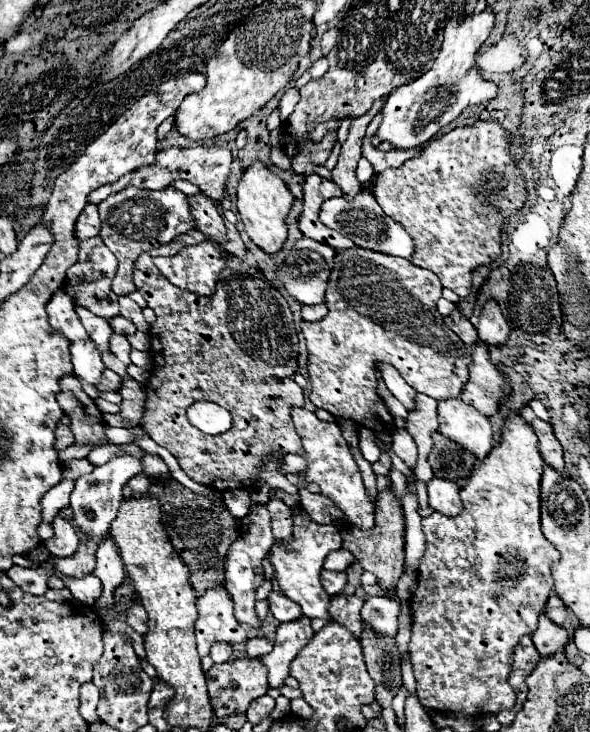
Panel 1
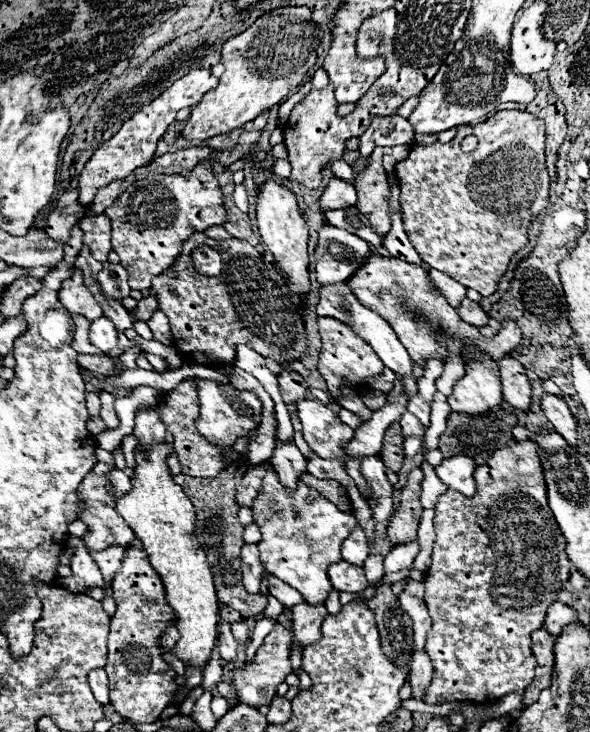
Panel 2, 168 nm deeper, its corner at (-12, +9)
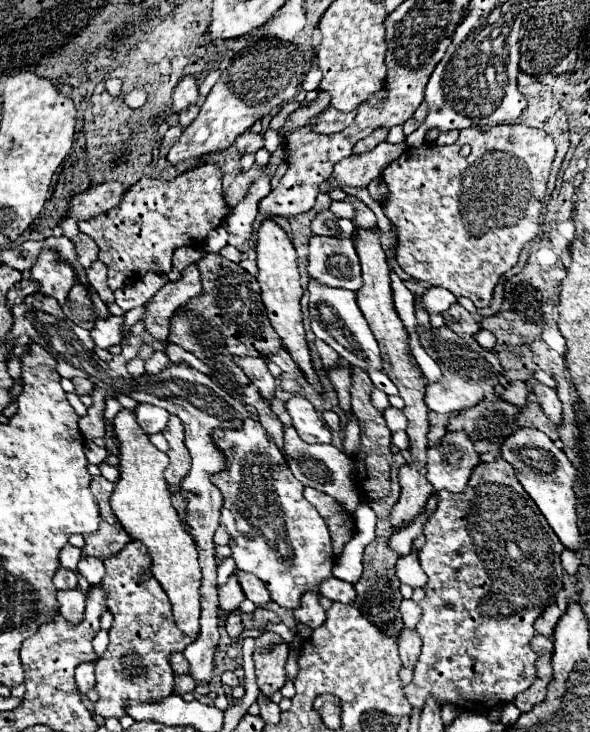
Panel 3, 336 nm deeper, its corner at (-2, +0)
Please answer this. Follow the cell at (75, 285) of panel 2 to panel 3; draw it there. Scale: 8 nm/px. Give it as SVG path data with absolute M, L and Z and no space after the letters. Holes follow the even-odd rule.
M42 250L36 264L30 270L34 282L40 284L40 292L52 296L62 306L70 292L70 284L74 284L74 268L60 260L56 250Z

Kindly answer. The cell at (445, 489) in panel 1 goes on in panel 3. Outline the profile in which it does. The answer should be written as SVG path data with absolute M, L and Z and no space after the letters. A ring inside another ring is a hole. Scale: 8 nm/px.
M446 432L446 436L432 448L428 448L428 480L434 490L464 492L472 470L480 464L480 454L474 450L466 432Z

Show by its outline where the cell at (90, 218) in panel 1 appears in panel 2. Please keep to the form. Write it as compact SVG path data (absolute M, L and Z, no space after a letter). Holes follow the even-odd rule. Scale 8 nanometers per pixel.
M102 213L102 215L81 219L79 225L84 233L82 241L90 249L92 257L100 263L106 263L108 253L112 251L112 247L110 247L110 219Z

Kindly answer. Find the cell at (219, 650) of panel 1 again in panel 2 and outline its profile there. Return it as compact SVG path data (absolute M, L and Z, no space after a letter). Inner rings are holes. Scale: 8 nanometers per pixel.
M232 623L232 635L238 641L238 645L246 645L248 637L250 637L250 631L244 623Z

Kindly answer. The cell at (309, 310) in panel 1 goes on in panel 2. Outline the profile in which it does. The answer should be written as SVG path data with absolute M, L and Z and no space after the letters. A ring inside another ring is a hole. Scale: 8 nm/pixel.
M334 283L334 285L324 285L324 287L320 287L320 301L318 301L318 305L316 305L316 313L318 313L320 317L334 317L334 319L340 319L340 321L352 325L352 327L358 331L358 335L360 335L366 343L372 345L372 349L378 353L378 357L382 359L382 363L384 363L388 369L392 369L394 373L398 373L398 375L402 375L402 377L414 375L414 373L412 373L412 369L414 369L412 359L410 359L408 351L404 349L404 345L398 341L394 329L392 329L384 319L380 319L378 313L374 313L374 311L366 309L364 305L360 305L358 299L354 297L354 293L348 289L346 283Z

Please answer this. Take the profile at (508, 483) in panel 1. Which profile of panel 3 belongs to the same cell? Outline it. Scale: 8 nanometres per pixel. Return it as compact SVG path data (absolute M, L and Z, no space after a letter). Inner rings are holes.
M498 458L492 464L480 462L478 468L474 468L474 472L468 480L468 486L462 494L442 490L440 502L438 502L434 514L424 524L424 536L426 536L426 544L420 550L418 558L420 558L424 572L428 574L428 582L424 586L426 598L422 602L418 602L418 606L422 608L422 616L420 616L420 622L416 624L416 630L422 638L422 652L420 652L420 658L414 666L414 678L404 688L406 698L410 700L412 706L422 708L426 696L434 696L440 704L454 704L454 706L460 706L460 710L472 710L472 712L488 712L500 704L510 704L520 692L528 690L536 680L538 654L532 650L530 640L536 636L536 630L534 630L536 618L546 610L546 606L550 606L554 602L558 590L562 588L562 576L564 576L564 568L560 564L560 554L564 550L562 542L558 540L558 536L554 536L554 530L550 528L550 524L546 524L546 518L538 512L538 506L530 500L530 496L526 496L524 488L518 484L514 466L502 458Z

